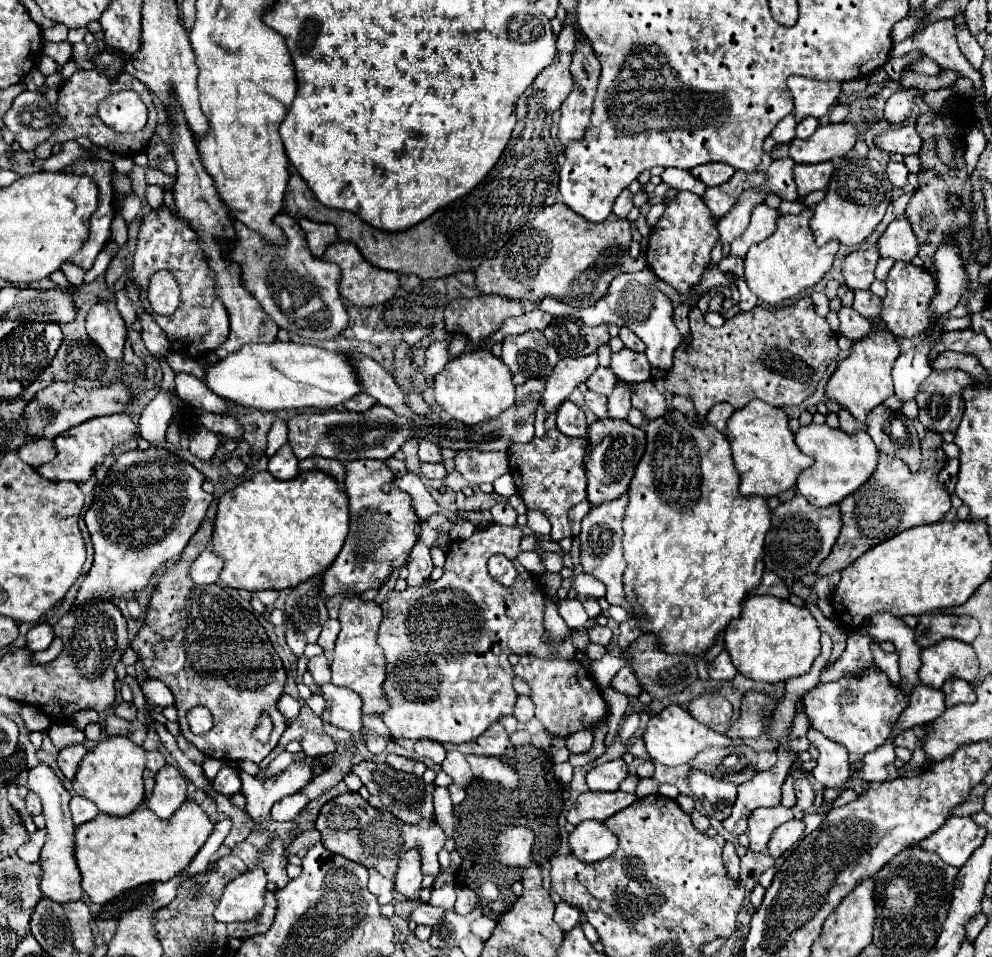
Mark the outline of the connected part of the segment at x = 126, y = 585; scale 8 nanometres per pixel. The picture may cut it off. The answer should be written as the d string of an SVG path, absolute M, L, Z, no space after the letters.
M149 446L147 450L131 450L117 456L107 476L99 484L95 484L89 514L85 514L85 524L89 528L95 546L95 562L77 592L77 604L85 604L87 600L93 598L111 600L115 596L139 592L147 588L151 576L165 562L177 560L183 548L187 546L189 538L201 526L205 512L213 500L213 494L207 494L203 490L203 482L205 482L205 474L201 474L187 460L169 452L163 446Z

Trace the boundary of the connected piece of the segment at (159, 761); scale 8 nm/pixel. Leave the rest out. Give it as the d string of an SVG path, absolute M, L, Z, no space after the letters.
M153 750L153 752L145 752L145 758L147 758L147 768L145 768L145 790L147 790L147 794L151 792L151 788L153 788L153 784L155 784L155 772L159 770L159 768L163 768L165 766L165 758L163 758L163 754L161 752L157 752L157 750Z

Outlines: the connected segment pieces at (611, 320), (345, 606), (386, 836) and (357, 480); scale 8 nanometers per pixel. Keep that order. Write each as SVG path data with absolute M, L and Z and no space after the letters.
M645 268L641 272L633 272L633 274L621 274L613 280L613 284L609 286L609 292L593 306L593 308L569 308L559 300L553 298L545 298L539 302L539 308L543 312L549 312L553 316L561 316L561 314L575 314L577 318L585 320L585 324L589 326L597 326L597 324L617 324L617 326L627 326L631 332L635 332L645 344L647 344L647 358L651 368L659 368L665 374L673 368L673 352L675 348L681 346L683 338L673 322L673 306L669 304L669 298L665 294L661 294L655 288L653 282L653 270Z
M347 596L341 602L339 608L339 622L341 622L341 632L335 642L335 656L331 662L331 672L333 672L333 684L335 686L345 686L357 692L363 700L363 714L383 714L387 708L387 700L383 696L383 682L387 674L385 666L385 656L381 646L377 644L377 628L383 618L383 612L377 602L367 602L361 600L359 596Z
M347 792L339 798L327 802L321 808L321 814L317 818L315 828L321 832L321 842L325 842L325 848L331 852L339 852L341 856L359 862L367 868L379 870L387 878L395 878L397 864L405 848L417 846L421 850L421 862L423 862L423 874L429 874L437 878L441 874L441 864L437 860L437 852L445 844L445 832L435 820L421 820L419 824L405 824L397 820L387 810L377 810L369 802L365 802L359 794Z
M353 460L345 464L345 492L349 496L349 516L351 516L349 536L345 540L343 550L335 558L333 566L329 568L329 572L325 572L325 598L339 594L339 592L361 594L369 588L381 588L391 576L391 572L407 562L409 552L419 538L421 522L411 506L411 496L407 492L399 490L397 486L393 486L389 494L381 492L381 486L393 484L393 480L395 480L395 474L383 460Z

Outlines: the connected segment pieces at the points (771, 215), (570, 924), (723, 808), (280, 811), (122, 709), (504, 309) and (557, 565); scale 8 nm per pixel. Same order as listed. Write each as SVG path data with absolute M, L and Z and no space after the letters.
M761 204L757 208L753 208L751 222L749 222L747 230L739 238L735 238L731 242L731 254L737 256L737 258L745 258L747 256L747 250L753 244L763 242L769 234L773 234L777 216L779 216L779 212L773 210L773 208L769 208L767 204Z
M559 902L557 910L555 910L555 922L561 926L563 932L569 932L569 928L575 928L579 924L577 908L573 908L573 906L565 904L565 902Z
M691 772L689 786L693 794L703 802L703 814L723 822L731 816L731 808L737 798L737 786L713 780L713 776L705 772Z
M303 792L285 796L277 804L273 804L271 820L275 820L275 822L289 822L289 820L293 820L301 812L301 808L305 808L307 802L309 802L309 798Z
M121 702L115 706L115 714L123 720L135 720L137 718L137 708L131 702Z
M477 296L477 298L457 298L445 308L447 332L463 332L469 336L471 344L481 344L491 332L495 332L503 320L511 316L521 316L523 304L505 296Z
M557 552L541 554L541 562L543 562L543 566L545 566L547 572L561 572L561 568L563 568L563 558Z

